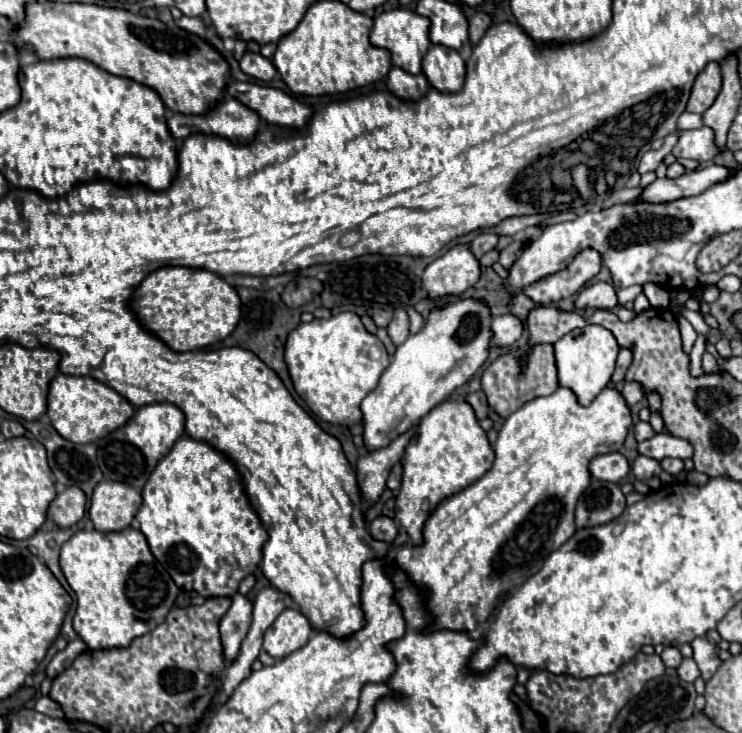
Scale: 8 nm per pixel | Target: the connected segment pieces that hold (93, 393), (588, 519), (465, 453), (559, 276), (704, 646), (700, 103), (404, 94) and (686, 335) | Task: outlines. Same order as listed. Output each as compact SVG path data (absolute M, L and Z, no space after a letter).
M58 373L50 383L46 415L50 417L52 427L68 441L92 443L100 437L106 437L108 433L112 433L112 429L124 425L124 421L128 421L132 413L134 407L122 395L92 377L74 377Z
M592 481L576 505L576 527L596 527L614 521L626 507L624 495L616 483Z
M446 399L436 405L416 427L402 459L402 485L396 497L396 517L406 529L410 541L420 545L422 527L436 505L480 479L494 463L494 451L480 427L472 407L466 401Z
M584 249L576 255L572 265L568 265L568 269L562 269L552 277L544 277L544 281L530 285L528 289L524 289L524 293L538 305L552 305L564 297L576 295L582 287L588 285L588 281L598 275L600 267L600 253L596 253L594 249Z
M698 637L696 641L692 641L692 647L694 647L694 661L700 667L700 673L716 673L720 665L720 659L716 657L718 647L708 643L704 637Z
M720 63L706 65L704 73L700 73L700 77L696 77L696 85L692 87L688 111L690 113L704 113L708 107L712 107L720 89L722 89Z
M398 67L390 69L386 85L388 85L390 93L394 93L396 97L400 97L404 101L419 101L430 88L423 73L410 75Z
M678 317L678 325L680 325L680 333L682 333L682 343L684 343L684 351L690 353L692 351L692 345L698 337L698 333L694 331L694 327L690 325L690 321L686 321L684 317Z

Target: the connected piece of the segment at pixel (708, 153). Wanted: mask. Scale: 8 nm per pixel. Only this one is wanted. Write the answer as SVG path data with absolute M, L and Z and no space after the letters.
M700 127L692 131L680 131L678 143L674 145L672 155L676 159L684 157L684 159L694 159L698 163L714 159L714 155L718 155L718 149L712 141L712 129Z

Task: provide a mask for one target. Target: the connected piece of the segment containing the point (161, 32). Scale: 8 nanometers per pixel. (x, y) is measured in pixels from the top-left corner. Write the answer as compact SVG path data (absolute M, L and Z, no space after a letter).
M42 1L42 3L26 3L24 5L24 21L12 29L12 45L22 51L32 51L40 59L62 59L62 57L80 57L92 61L94 65L102 67L104 71L120 77L134 79L150 89L154 89L162 103L176 113L204 113L216 97L224 95L224 87L230 77L228 63L222 55L212 49L200 37L186 33L184 29L174 27L168 29L162 21L150 19L144 15L134 15L124 9L110 9L98 5L82 5L82 3L56 3L56 1Z

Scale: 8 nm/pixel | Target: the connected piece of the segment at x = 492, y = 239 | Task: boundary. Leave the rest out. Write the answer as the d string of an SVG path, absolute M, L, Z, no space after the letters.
M480 233L474 237L474 241L470 243L470 249L474 253L476 259L480 259L486 251L492 251L498 243L498 235L492 235L492 233Z

